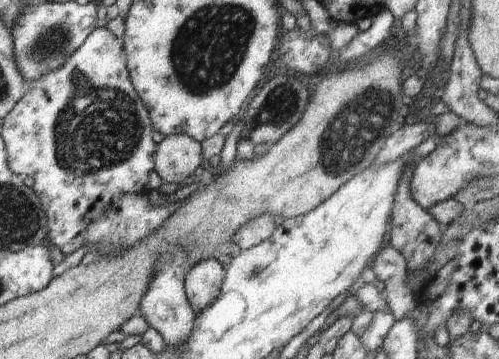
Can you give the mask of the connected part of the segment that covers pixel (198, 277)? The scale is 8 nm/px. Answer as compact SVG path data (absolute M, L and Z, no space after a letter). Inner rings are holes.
M217 258L204 259L187 270L184 286L189 305L195 313L201 313L221 295L225 272L226 268Z

